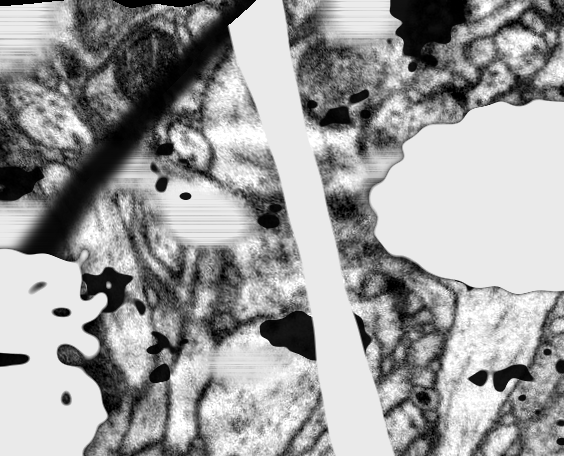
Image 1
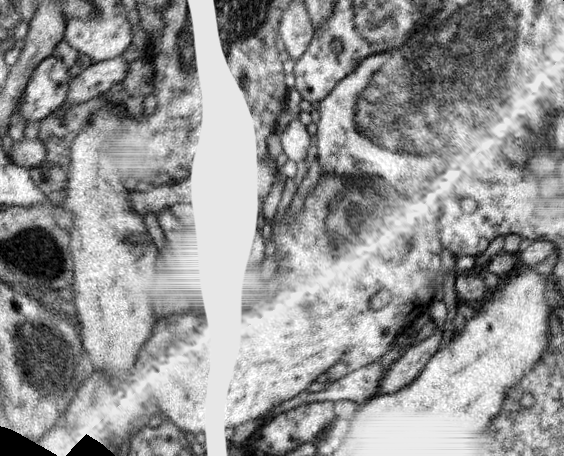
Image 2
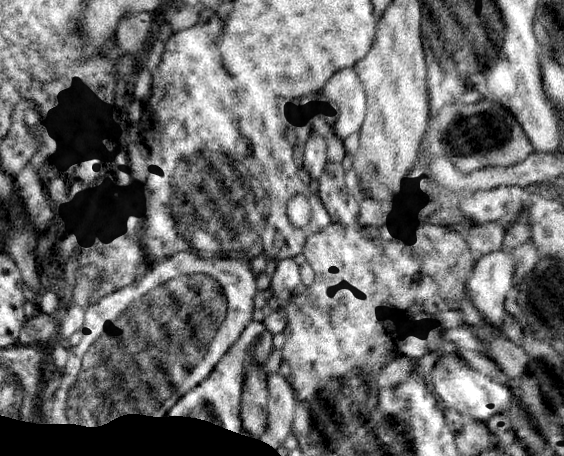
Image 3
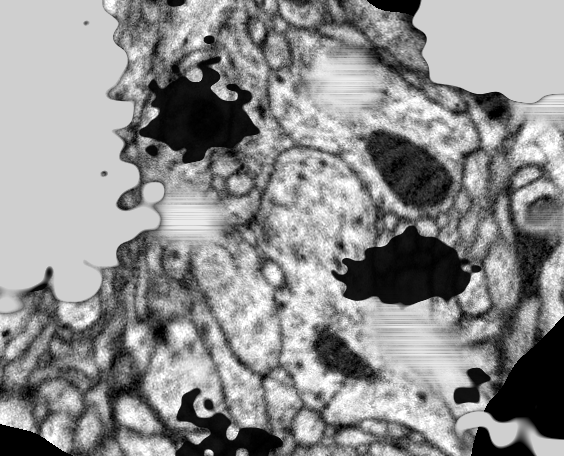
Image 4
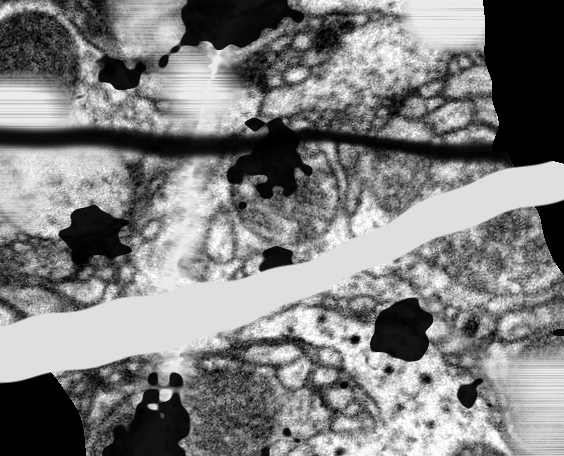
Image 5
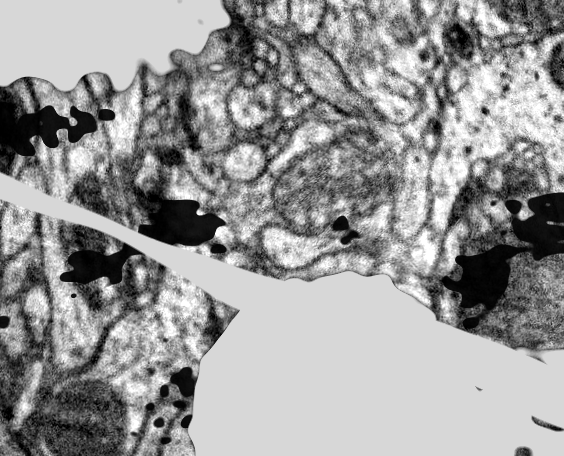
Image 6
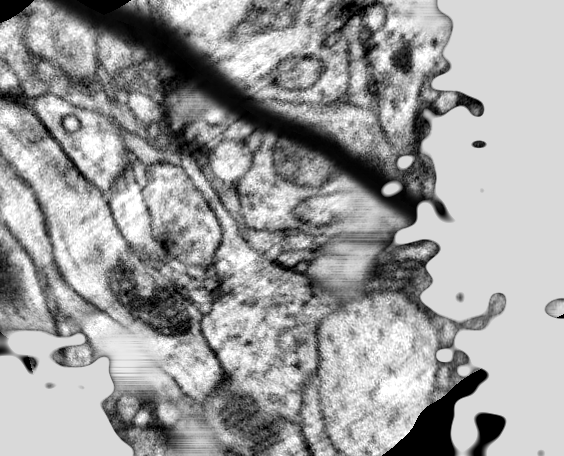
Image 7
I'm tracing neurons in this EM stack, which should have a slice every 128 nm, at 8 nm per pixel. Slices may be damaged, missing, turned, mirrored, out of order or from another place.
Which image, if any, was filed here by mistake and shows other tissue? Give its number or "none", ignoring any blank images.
4

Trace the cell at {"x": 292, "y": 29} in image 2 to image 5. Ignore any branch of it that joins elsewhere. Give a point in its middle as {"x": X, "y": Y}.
{"x": 474, "y": 82}

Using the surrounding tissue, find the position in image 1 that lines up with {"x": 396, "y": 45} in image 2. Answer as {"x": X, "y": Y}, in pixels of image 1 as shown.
{"x": 301, "y": 19}

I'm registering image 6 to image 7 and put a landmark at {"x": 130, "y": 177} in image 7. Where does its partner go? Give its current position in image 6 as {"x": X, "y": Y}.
{"x": 131, "y": 124}

